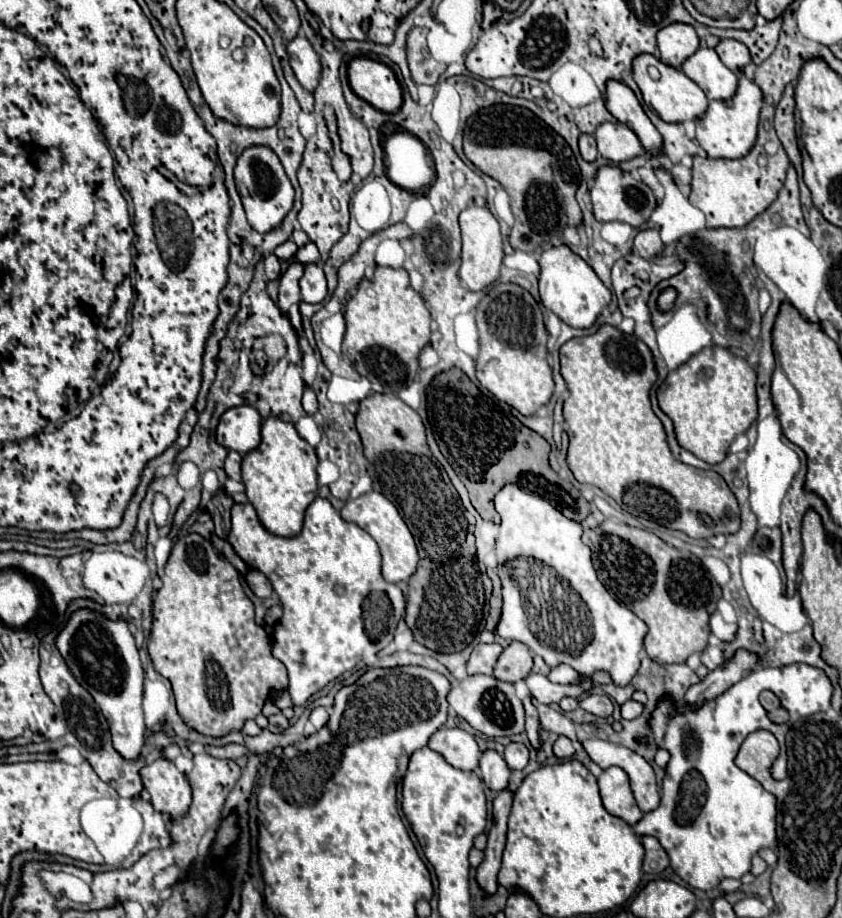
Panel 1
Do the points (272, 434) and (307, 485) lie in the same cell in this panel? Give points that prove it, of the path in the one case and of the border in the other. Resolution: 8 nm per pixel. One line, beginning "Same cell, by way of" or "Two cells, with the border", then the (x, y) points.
Same cell, by way of (300, 472)

